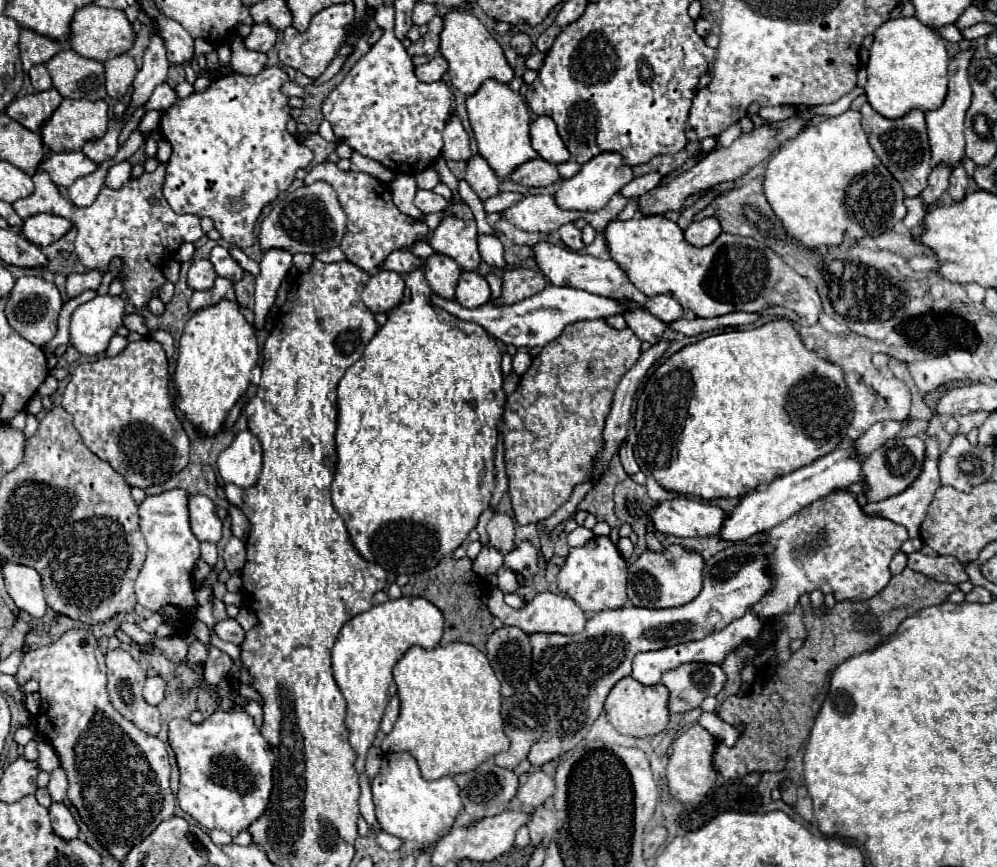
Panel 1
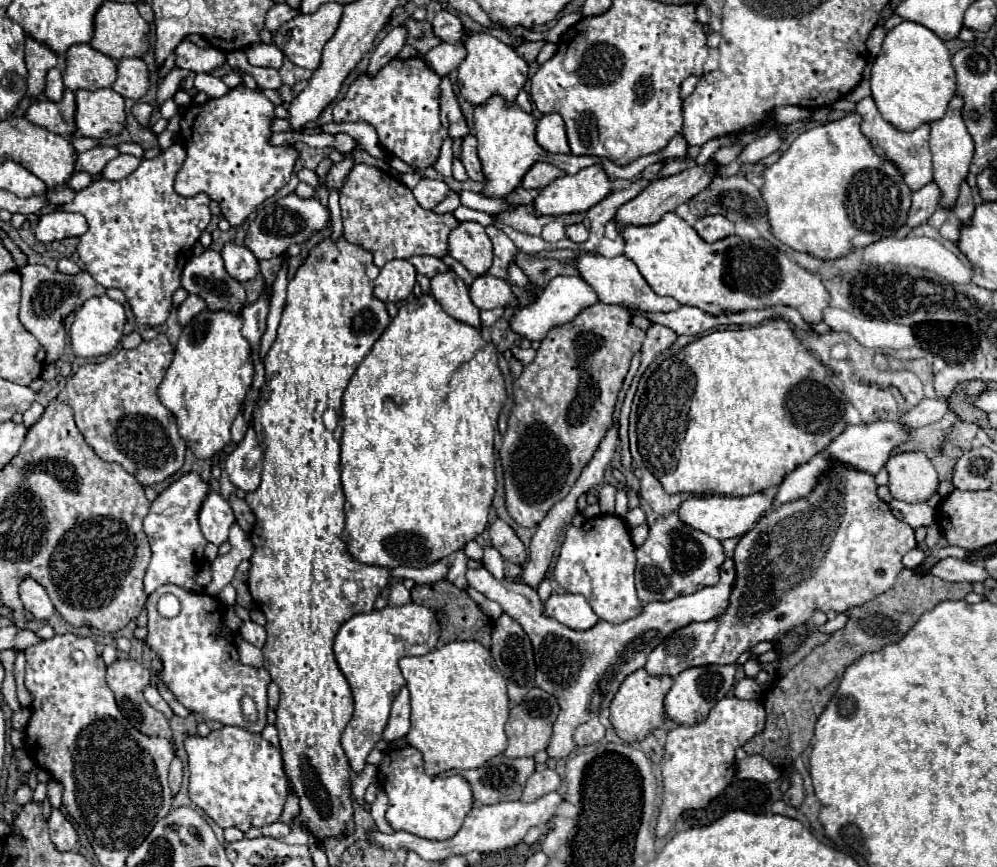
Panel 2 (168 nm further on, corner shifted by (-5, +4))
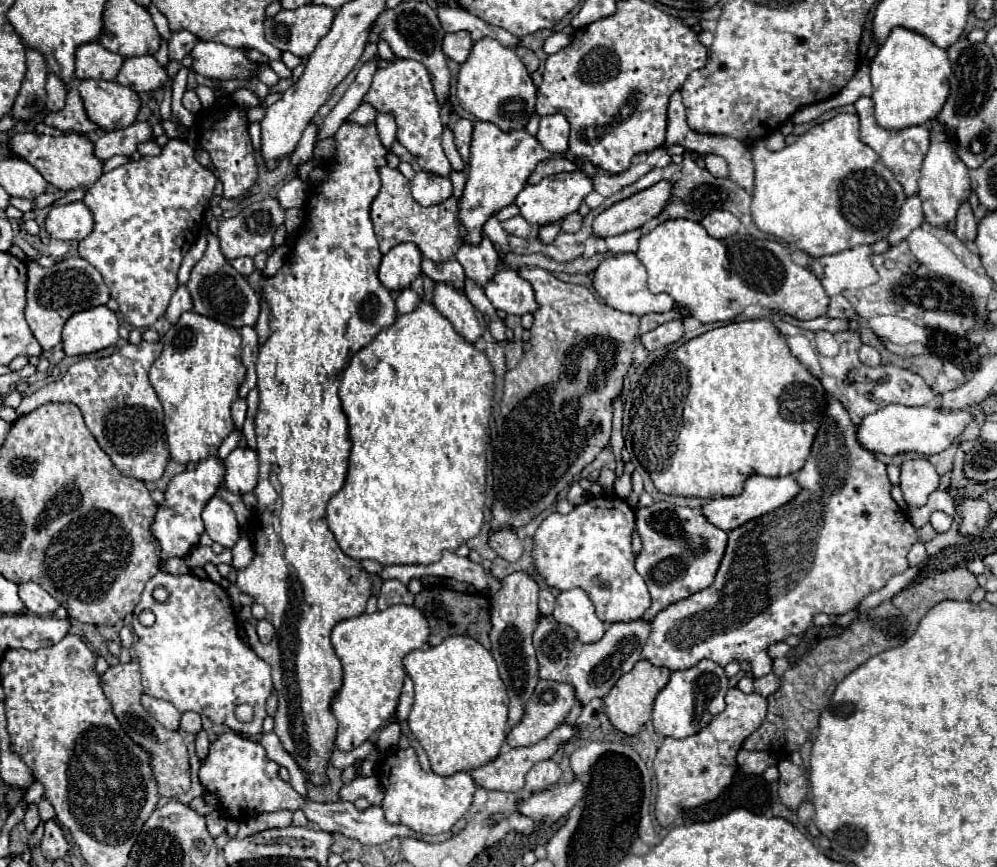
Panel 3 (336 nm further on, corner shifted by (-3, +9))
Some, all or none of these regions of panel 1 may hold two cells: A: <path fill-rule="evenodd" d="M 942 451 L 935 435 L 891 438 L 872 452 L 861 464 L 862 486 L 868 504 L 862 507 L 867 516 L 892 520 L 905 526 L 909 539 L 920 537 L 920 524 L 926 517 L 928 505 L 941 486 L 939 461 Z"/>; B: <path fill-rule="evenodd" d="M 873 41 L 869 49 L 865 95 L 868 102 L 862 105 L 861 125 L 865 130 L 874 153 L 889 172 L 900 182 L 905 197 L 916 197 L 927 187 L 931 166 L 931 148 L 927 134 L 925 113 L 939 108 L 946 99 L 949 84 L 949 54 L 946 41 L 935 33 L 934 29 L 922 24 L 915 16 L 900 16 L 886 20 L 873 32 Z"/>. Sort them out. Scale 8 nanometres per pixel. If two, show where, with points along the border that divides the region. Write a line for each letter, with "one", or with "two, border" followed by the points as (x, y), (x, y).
A: two, border (924, 436), (924, 459), (919, 474), (902, 491), (868, 503)
B: two, border (867, 103), (885, 117), (899, 117), (913, 107), (918, 107), (925, 112)

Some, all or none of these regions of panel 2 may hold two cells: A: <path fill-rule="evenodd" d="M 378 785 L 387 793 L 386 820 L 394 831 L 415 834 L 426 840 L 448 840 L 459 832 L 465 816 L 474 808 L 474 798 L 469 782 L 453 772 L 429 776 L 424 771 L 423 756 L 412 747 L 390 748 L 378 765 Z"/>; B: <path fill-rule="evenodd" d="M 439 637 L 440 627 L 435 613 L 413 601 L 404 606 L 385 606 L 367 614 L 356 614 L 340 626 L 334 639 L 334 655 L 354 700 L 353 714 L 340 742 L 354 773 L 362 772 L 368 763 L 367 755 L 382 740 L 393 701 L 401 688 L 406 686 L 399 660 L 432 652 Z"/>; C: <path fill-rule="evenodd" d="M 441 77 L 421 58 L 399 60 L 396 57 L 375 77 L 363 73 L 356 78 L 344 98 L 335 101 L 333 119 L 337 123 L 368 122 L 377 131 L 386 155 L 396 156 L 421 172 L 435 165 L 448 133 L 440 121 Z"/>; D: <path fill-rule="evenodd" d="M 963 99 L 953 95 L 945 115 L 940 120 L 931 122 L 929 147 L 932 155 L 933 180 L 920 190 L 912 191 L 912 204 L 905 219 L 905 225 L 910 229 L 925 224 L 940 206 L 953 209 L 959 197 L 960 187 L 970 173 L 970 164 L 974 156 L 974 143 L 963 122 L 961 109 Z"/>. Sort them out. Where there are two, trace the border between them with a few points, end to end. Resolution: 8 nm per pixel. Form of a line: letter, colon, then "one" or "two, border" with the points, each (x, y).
A: one
B: one
C: one
D: two, border (932, 183), (936, 185), (940, 192), (938, 197), (939, 206)

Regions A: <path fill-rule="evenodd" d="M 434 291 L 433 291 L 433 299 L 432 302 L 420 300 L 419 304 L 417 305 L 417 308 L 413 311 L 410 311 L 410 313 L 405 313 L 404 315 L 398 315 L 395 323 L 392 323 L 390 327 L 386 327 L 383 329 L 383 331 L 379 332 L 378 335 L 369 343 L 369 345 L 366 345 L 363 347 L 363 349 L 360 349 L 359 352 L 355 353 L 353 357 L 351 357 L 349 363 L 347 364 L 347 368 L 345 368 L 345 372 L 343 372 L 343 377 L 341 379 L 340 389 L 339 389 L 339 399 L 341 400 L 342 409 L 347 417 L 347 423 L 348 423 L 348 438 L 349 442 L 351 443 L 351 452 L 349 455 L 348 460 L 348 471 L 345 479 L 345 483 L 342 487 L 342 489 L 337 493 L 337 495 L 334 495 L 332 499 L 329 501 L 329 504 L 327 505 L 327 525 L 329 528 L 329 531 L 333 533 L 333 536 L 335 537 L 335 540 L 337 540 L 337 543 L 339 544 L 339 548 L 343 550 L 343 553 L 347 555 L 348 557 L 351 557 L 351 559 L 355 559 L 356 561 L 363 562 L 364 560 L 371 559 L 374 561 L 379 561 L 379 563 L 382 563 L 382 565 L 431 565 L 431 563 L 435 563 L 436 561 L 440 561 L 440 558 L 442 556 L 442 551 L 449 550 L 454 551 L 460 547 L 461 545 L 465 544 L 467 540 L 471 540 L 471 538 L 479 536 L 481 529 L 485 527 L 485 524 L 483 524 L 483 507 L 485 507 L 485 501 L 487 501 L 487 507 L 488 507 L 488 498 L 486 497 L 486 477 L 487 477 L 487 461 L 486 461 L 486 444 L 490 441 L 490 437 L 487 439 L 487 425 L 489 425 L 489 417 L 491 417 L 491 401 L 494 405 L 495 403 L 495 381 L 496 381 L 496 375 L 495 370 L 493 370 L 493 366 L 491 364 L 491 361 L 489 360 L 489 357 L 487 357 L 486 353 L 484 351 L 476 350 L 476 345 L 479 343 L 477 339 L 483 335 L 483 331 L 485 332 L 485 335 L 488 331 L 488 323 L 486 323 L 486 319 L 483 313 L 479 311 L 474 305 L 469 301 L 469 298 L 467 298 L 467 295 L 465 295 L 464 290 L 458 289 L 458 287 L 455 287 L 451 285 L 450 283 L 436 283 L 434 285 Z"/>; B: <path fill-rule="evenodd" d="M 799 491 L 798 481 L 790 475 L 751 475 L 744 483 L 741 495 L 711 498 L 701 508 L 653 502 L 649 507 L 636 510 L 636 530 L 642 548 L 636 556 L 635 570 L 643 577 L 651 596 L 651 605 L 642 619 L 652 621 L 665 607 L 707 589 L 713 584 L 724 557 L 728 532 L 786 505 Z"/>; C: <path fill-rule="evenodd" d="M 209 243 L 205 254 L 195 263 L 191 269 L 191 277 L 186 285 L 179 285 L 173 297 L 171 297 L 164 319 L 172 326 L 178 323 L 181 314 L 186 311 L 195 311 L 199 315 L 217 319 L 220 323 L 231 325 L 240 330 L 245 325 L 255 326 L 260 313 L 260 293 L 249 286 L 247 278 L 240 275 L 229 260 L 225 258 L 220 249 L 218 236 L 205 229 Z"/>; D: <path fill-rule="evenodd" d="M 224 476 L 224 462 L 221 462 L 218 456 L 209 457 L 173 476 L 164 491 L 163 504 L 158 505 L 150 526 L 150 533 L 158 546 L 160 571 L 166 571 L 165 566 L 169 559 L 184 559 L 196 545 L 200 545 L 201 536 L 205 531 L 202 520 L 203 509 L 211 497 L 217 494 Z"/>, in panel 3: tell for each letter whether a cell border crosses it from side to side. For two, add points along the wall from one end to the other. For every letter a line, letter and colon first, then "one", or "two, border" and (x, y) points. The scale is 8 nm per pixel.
A: two, border (432, 302), (452, 326), (475, 345)
B: two, border (700, 508), (702, 515), (709, 522), (727, 532)
C: two, border (186, 284), (186, 289), (192, 300), (192, 310)
D: one

